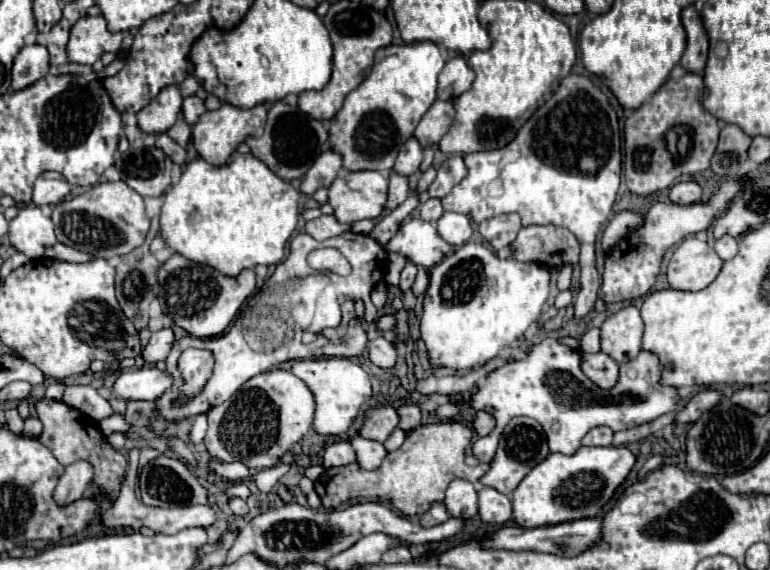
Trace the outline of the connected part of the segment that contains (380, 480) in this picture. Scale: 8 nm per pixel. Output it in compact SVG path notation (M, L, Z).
M440 422L440 424L420 426L408 432L406 442L398 450L390 452L380 468L364 470L356 462L340 468L328 468L316 480L316 492L326 508L338 508L356 498L384 498L390 500L392 506L406 516L410 514L422 516L424 512L430 510L434 502L444 502L446 488L454 478L476 482L480 476L484 476L486 466L468 468L464 464L466 448L470 444L472 444L472 430L460 422Z

